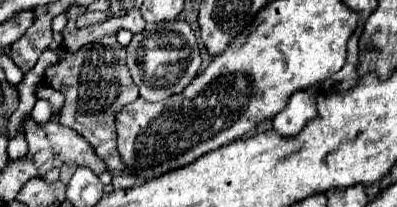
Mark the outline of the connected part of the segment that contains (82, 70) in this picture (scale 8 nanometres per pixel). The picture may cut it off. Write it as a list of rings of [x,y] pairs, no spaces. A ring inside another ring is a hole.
[[[104,36],[102,42],[92,42],[76,52],[68,52],[64,58],[60,58],[60,62],[46,68],[44,80],[66,96],[66,108],[62,108],[58,116],[60,124],[84,136],[92,144],[96,154],[106,162],[110,172],[124,170],[124,164],[116,150],[114,118],[122,106],[138,98],[138,90],[128,74],[126,52],[116,42],[116,36]]]

